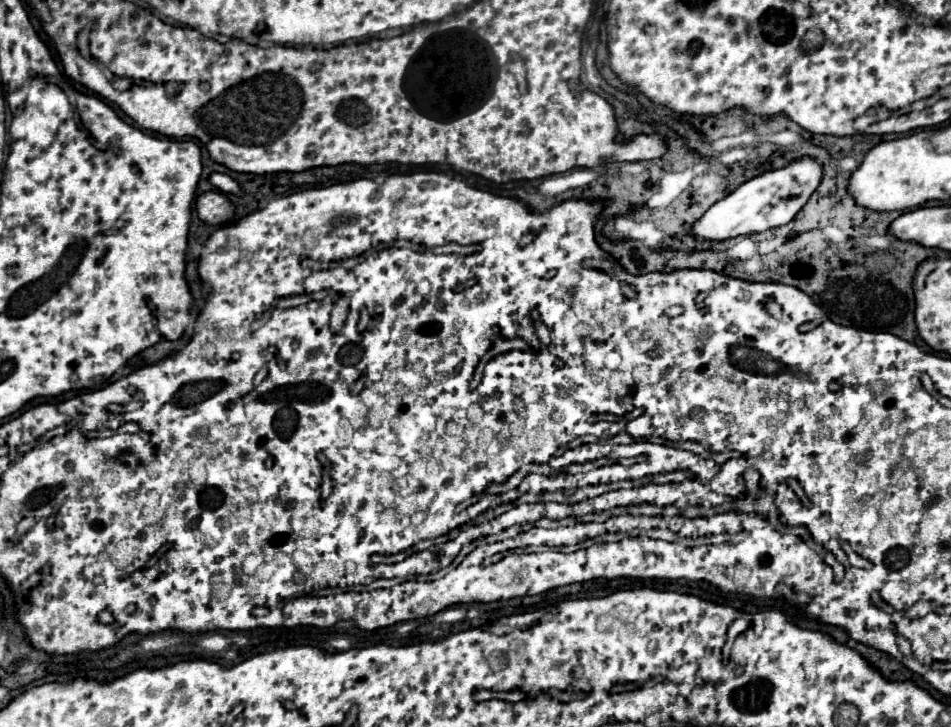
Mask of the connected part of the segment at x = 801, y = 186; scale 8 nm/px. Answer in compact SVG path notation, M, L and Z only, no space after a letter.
M808 156L790 162L786 168L756 176L756 178L744 182L742 186L738 186L726 198L712 204L694 222L694 226L690 228L690 234L696 236L698 240L720 242L720 240L748 236L754 232L764 232L764 230L770 230L776 226L784 226L808 202L810 194L818 188L820 178L822 178L822 164Z

